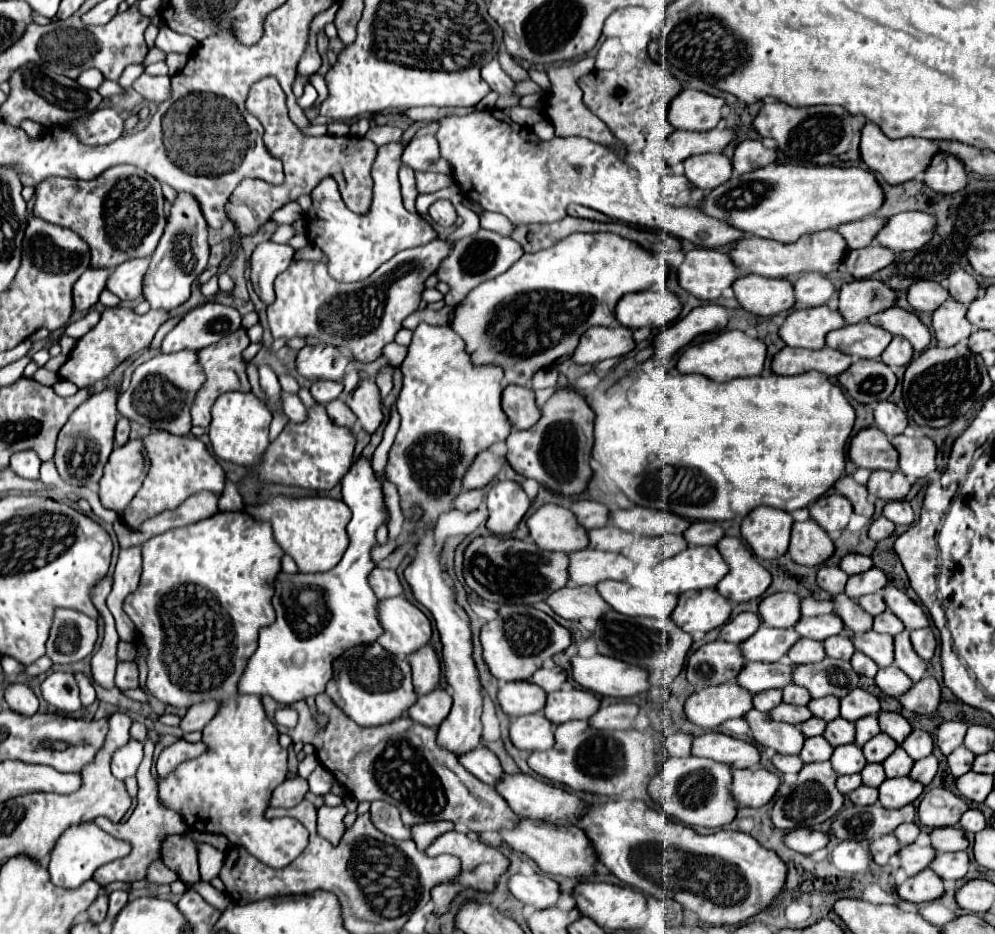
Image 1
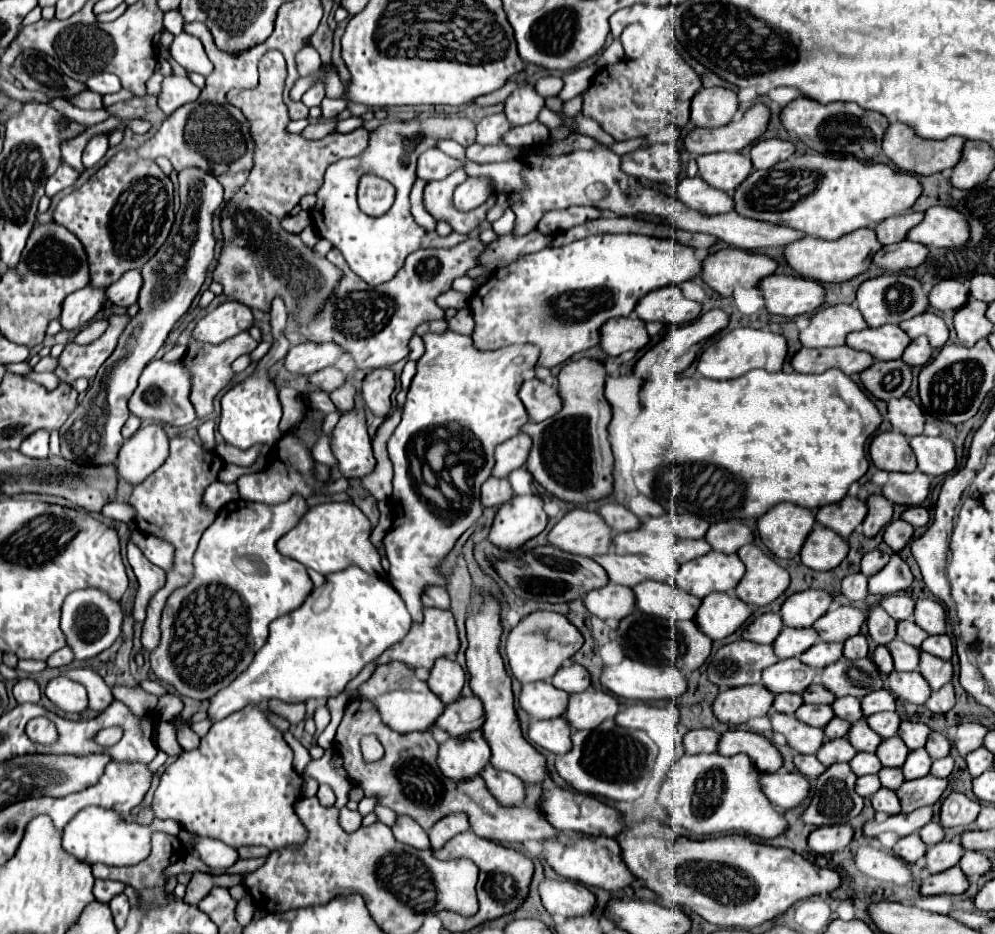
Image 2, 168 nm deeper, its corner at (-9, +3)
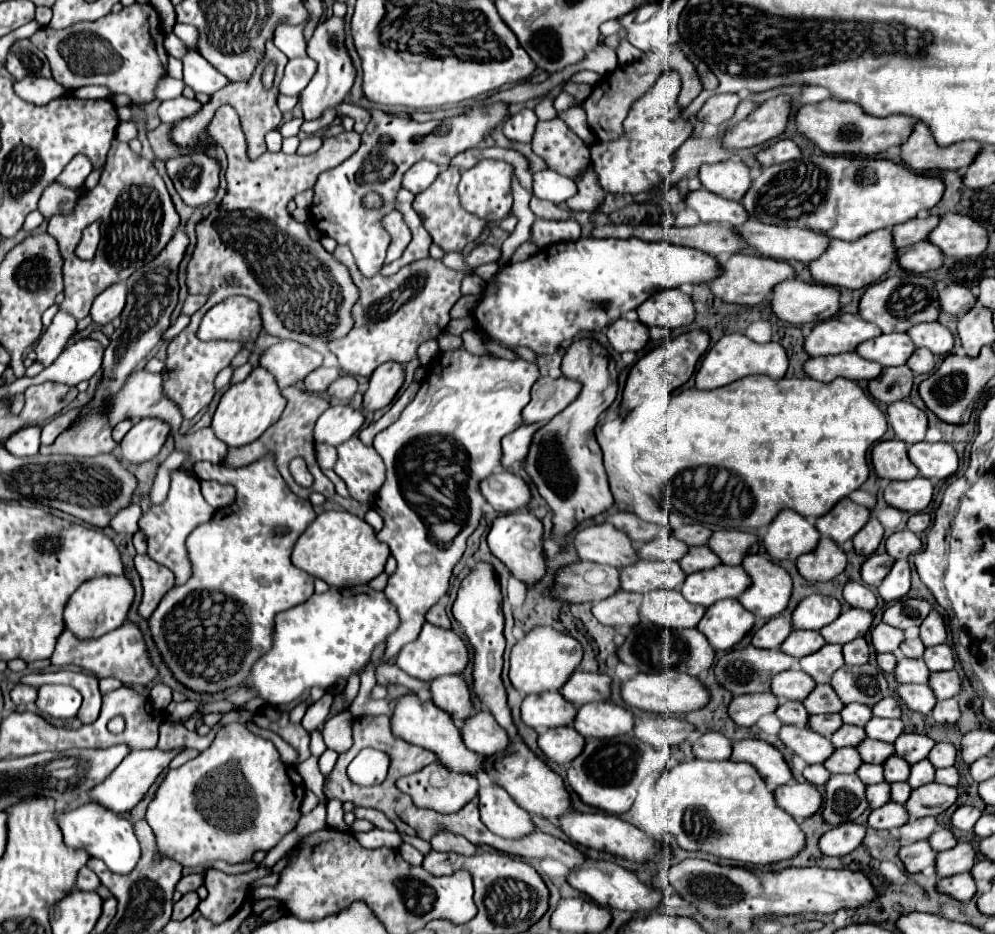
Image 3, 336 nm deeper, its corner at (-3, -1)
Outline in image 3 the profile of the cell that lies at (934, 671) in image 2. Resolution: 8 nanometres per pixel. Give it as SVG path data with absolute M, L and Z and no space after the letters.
M955 670L933 672L929 678L929 686L933 688L933 692L939 700L955 698L961 692L961 676Z

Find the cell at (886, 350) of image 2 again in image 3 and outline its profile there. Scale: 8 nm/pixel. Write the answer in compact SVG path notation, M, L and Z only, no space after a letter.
M899 332L881 334L877 338L863 342L857 348L859 356L863 356L865 360L879 362L885 368L903 366L911 358L913 352L915 352L913 340L907 334L899 334Z

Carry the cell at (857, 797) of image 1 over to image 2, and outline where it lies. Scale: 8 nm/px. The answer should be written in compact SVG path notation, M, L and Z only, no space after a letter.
M879 788L879 792L873 794L871 804L873 804L873 808L877 812L883 812L883 814L897 814L897 812L901 812L897 794L893 790L887 790L887 788Z

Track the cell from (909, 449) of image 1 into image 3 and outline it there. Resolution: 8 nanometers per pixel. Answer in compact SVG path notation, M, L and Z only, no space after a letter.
M919 442L909 446L909 460L919 468L919 474L937 482L949 478L959 468L959 456L947 442Z

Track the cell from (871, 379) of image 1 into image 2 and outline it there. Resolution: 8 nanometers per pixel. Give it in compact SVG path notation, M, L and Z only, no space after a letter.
M875 360L867 370L859 374L859 378L869 394L887 402L891 398L901 398L909 390L911 368L903 360Z

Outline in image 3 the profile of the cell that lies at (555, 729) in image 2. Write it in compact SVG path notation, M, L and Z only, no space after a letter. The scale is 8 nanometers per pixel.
M573 726L551 728L539 736L539 748L543 754L557 764L569 764L577 754L581 754L585 746L585 738L573 730Z

